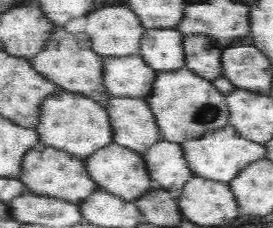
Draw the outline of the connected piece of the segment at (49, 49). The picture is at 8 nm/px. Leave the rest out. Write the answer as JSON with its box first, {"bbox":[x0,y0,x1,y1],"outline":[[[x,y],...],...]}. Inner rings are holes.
{"bbox":[30,29,111,102],"outline":[[[62,29],[52,32],[43,49],[30,61],[45,78],[58,84],[63,91],[81,93],[95,101],[105,102],[111,97],[106,87],[105,61],[106,57],[95,52],[91,37],[85,33],[68,33]]]}

